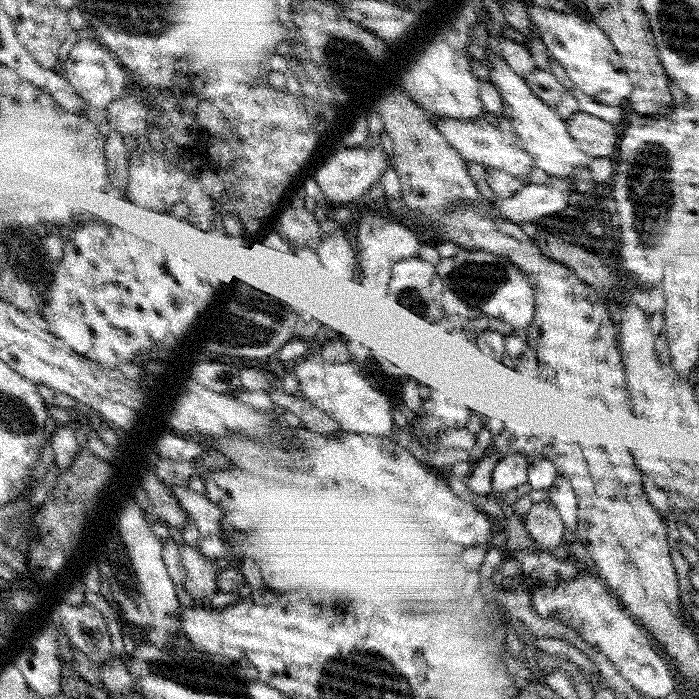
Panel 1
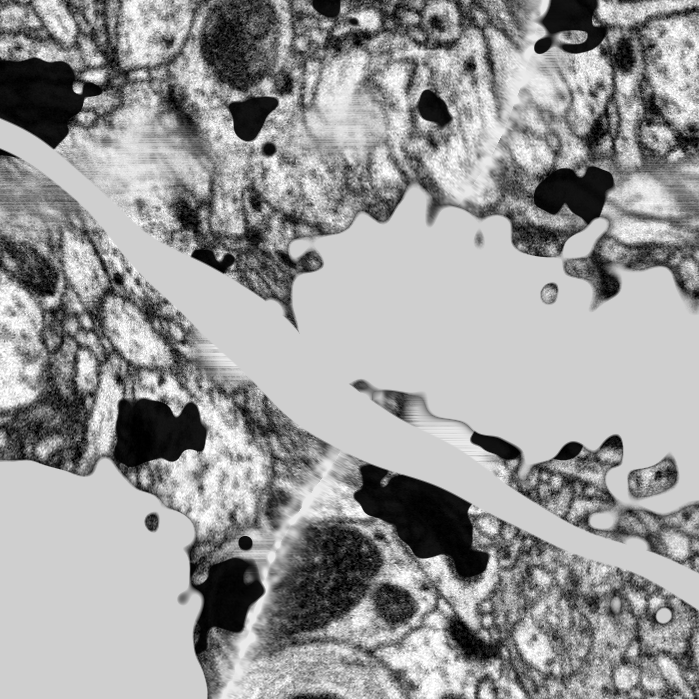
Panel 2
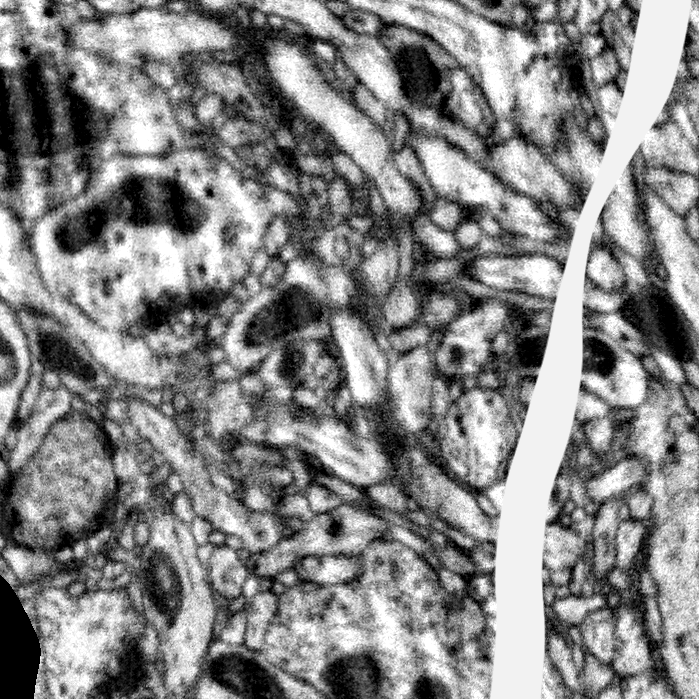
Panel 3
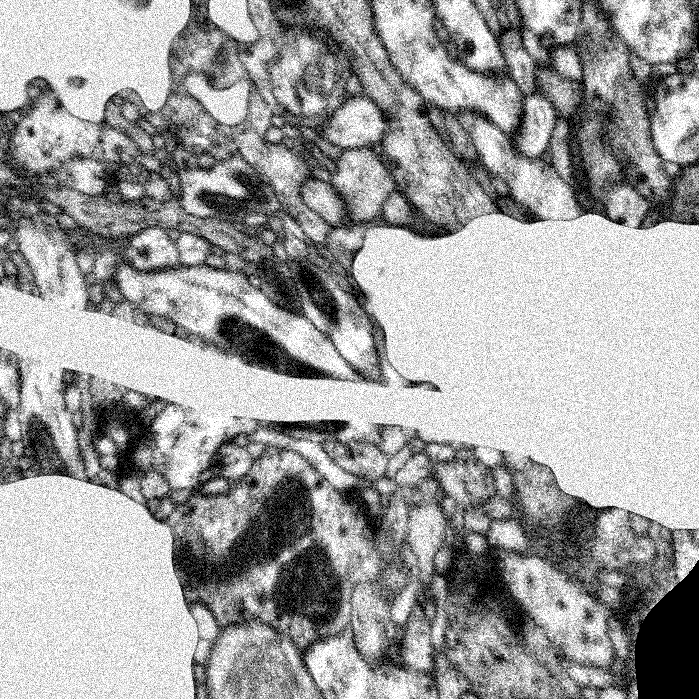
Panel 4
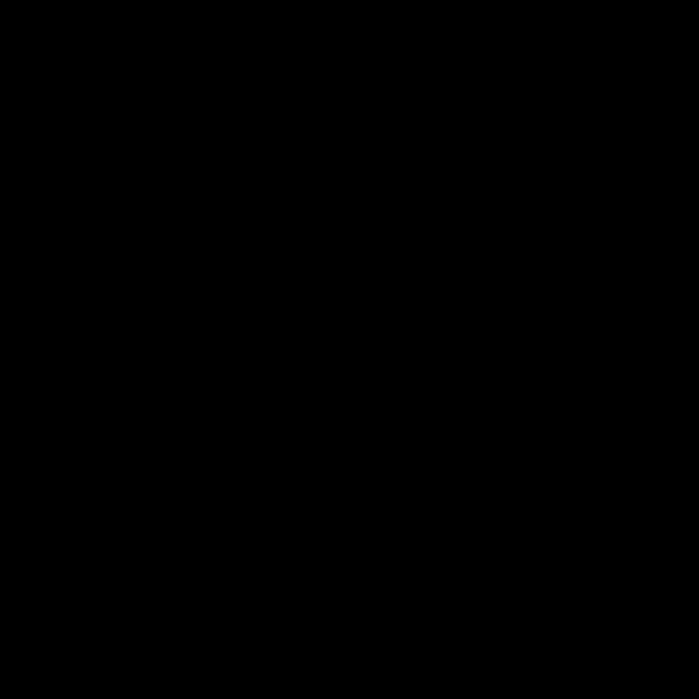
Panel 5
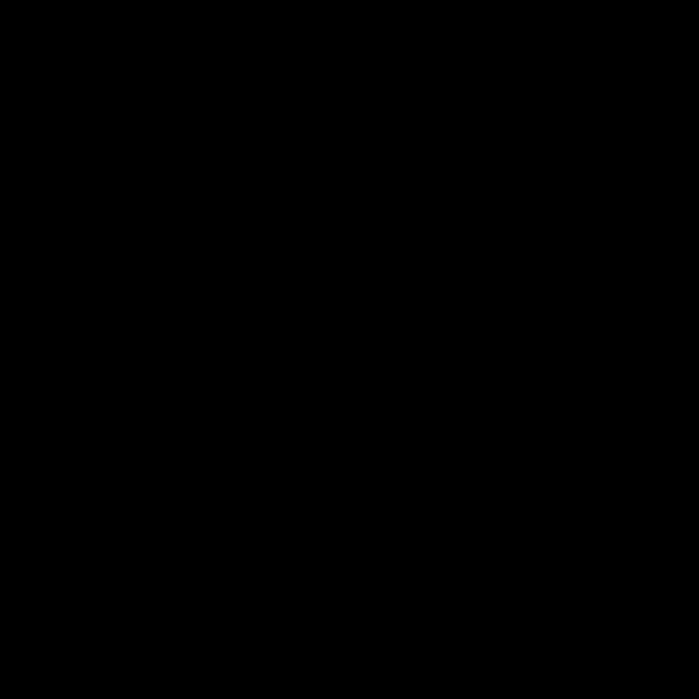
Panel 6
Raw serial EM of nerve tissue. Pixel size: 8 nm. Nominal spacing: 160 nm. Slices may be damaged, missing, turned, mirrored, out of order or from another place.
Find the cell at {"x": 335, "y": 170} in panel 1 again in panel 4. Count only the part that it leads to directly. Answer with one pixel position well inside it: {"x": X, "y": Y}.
{"x": 358, "y": 122}

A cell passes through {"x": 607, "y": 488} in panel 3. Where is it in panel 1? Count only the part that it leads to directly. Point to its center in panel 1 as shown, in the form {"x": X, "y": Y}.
{"x": 511, "y": 473}

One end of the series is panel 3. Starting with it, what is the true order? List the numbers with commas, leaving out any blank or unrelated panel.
3, 1, 4, 2

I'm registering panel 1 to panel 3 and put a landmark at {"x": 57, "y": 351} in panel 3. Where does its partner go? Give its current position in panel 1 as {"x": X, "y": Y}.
{"x": 64, "y": 401}

